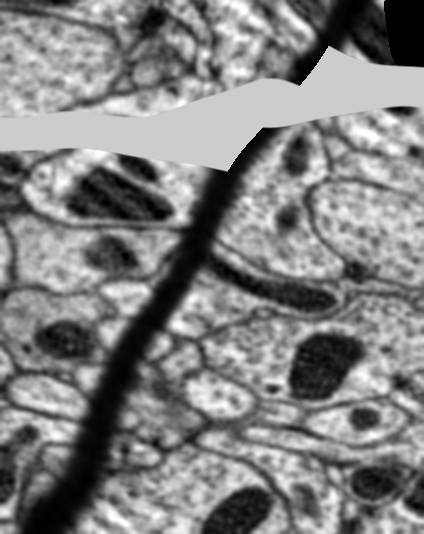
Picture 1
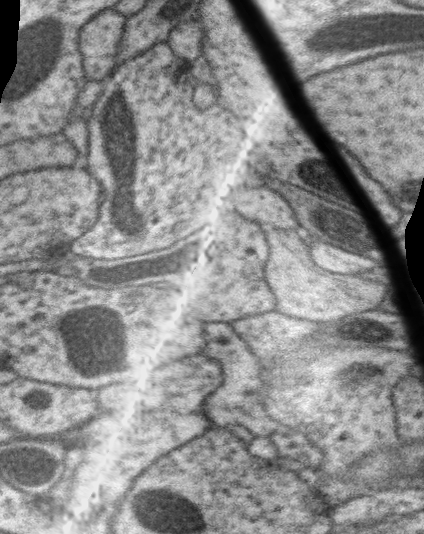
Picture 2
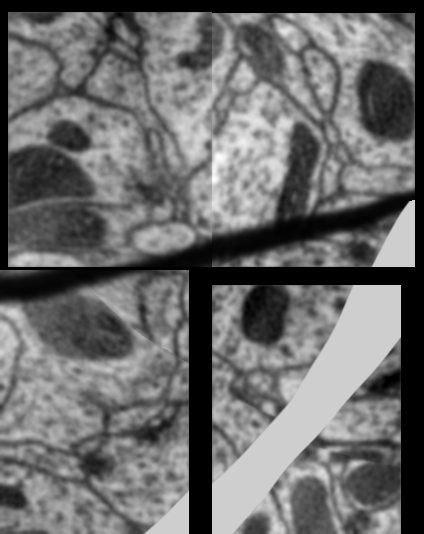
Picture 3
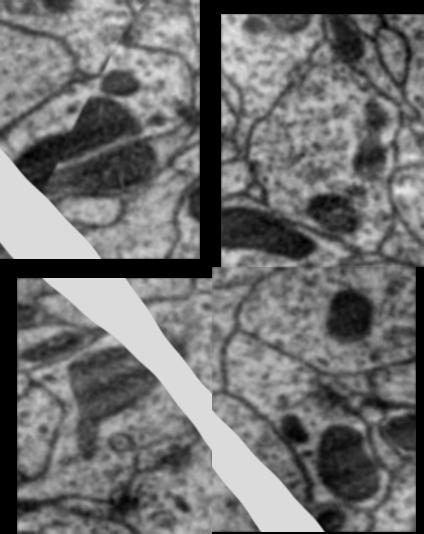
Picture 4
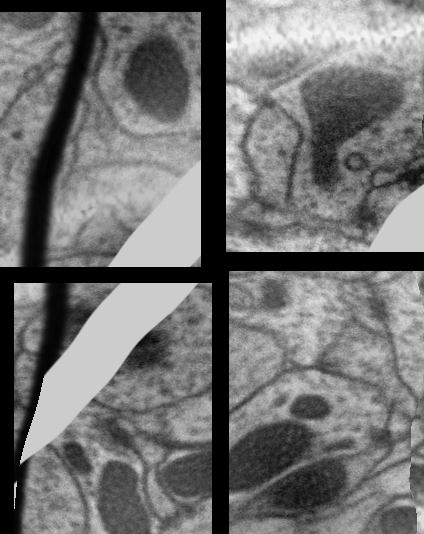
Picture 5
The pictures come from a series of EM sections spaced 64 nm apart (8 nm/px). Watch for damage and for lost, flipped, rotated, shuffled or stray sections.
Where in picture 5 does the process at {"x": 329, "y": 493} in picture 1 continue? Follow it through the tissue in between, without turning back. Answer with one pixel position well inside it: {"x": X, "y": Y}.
{"x": 97, "y": 454}

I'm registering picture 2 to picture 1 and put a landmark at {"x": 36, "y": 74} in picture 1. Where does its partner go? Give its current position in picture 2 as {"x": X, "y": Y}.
{"x": 372, "y": 116}

